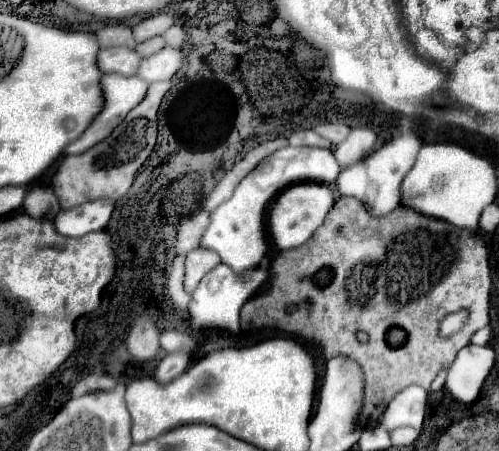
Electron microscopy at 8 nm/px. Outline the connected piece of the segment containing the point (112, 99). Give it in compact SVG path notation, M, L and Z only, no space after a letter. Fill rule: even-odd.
M103 75L101 77L103 91L103 109L93 119L93 123L85 129L85 133L65 147L63 155L85 153L99 141L103 141L135 107L147 93L147 83L139 77L123 77L123 75Z

